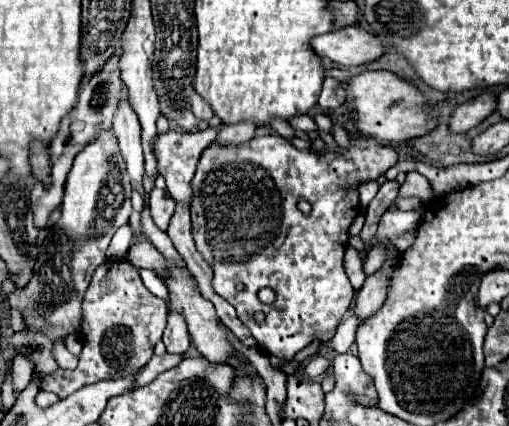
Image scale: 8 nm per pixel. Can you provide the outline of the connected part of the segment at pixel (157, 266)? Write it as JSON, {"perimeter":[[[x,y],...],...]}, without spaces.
{"perimeter":[[[133,211],[129,217],[129,227],[133,229],[133,247],[129,249],[129,259],[133,265],[143,267],[143,269],[151,269],[159,279],[163,279],[165,283],[169,281],[167,275],[167,261],[163,257],[163,253],[141,233],[141,213]]]}

